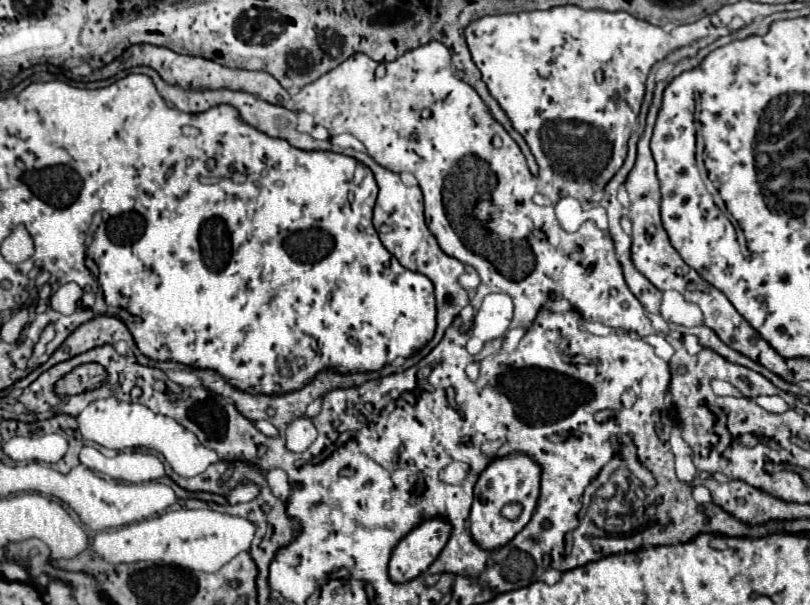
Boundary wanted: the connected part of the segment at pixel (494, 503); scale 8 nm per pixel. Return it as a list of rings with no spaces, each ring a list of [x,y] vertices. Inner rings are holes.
[[[515,453],[515,455],[505,455],[505,457],[493,459],[485,467],[485,471],[479,475],[479,481],[475,485],[475,499],[473,499],[471,515],[469,515],[473,539],[487,551],[499,549],[505,543],[509,543],[529,523],[529,519],[537,507],[539,489],[541,489],[541,465],[537,461],[533,461],[529,455]],[[509,503],[523,505],[521,515],[513,521],[501,513],[501,509]]]

